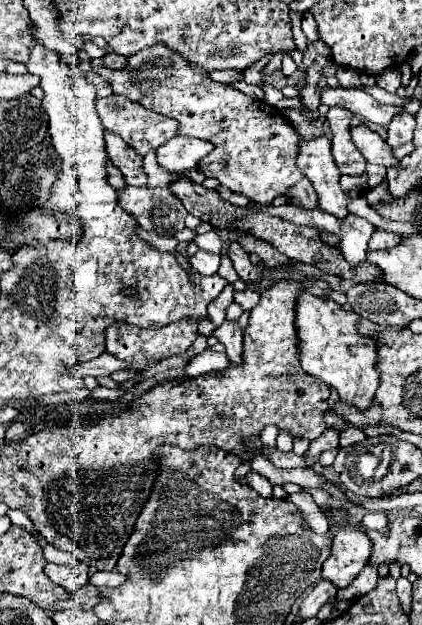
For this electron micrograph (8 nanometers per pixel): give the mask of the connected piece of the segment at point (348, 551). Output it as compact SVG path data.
M356 524L338 526L330 558L322 566L322 578L336 588L348 588L362 572L370 556L370 538Z

